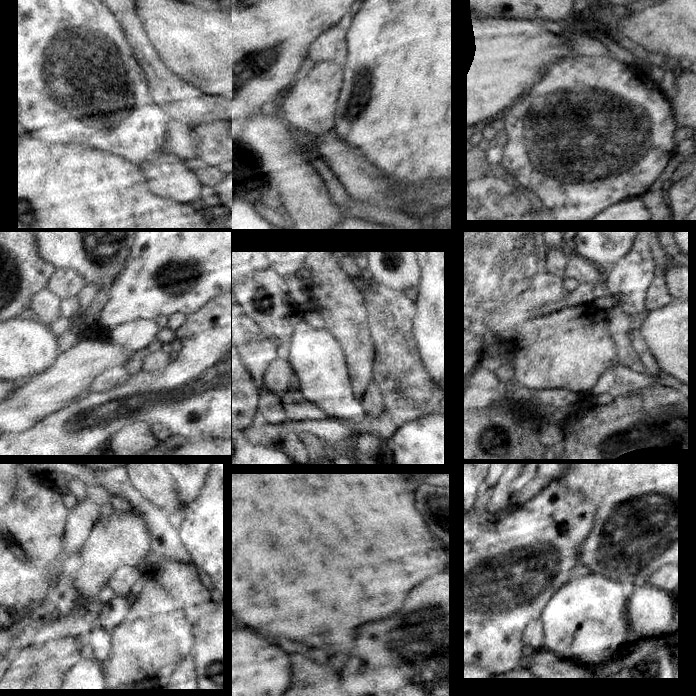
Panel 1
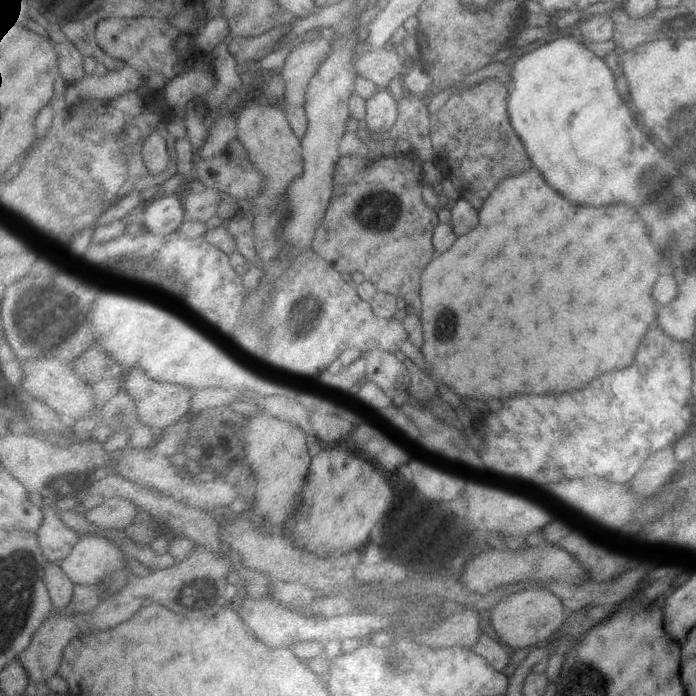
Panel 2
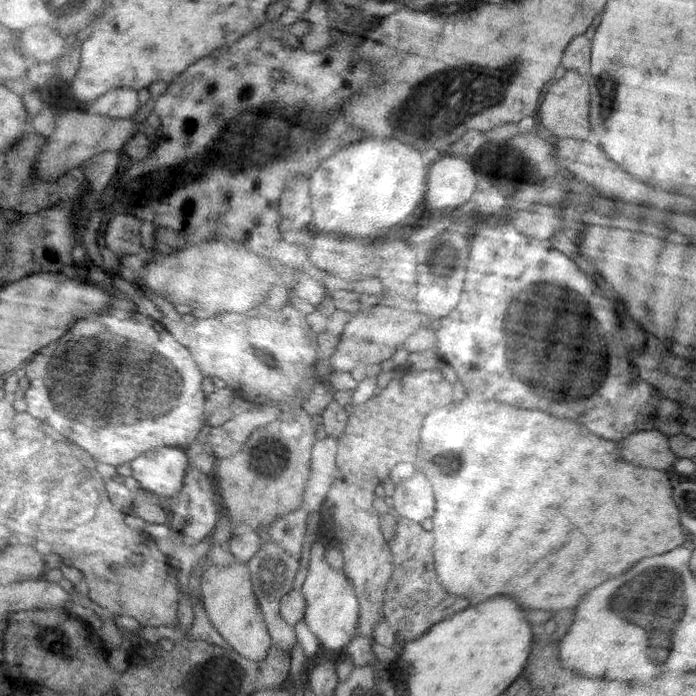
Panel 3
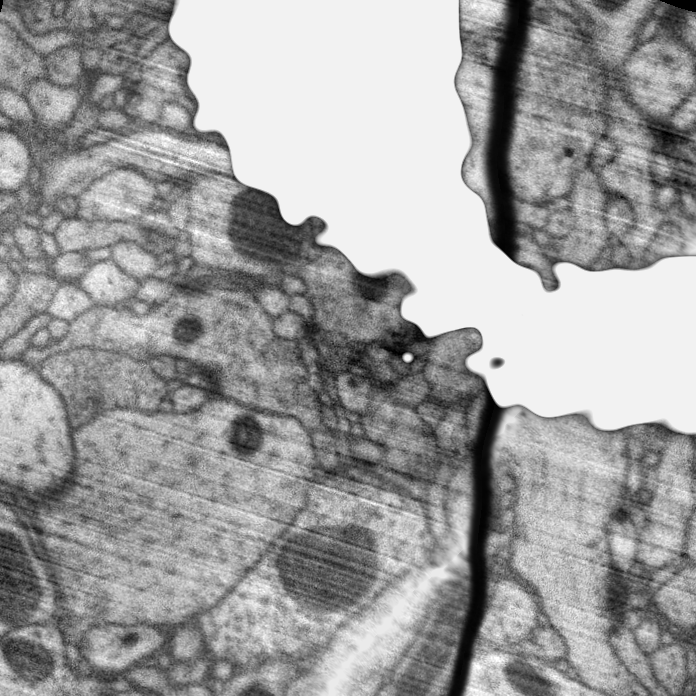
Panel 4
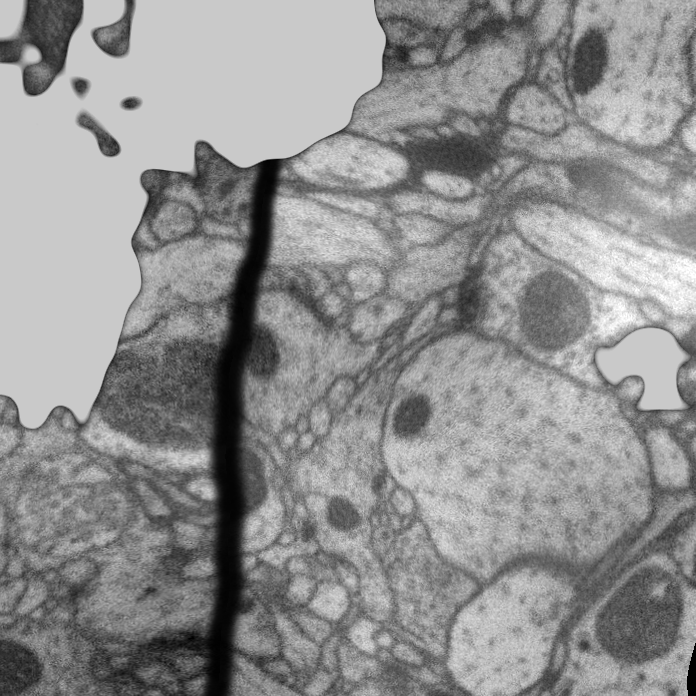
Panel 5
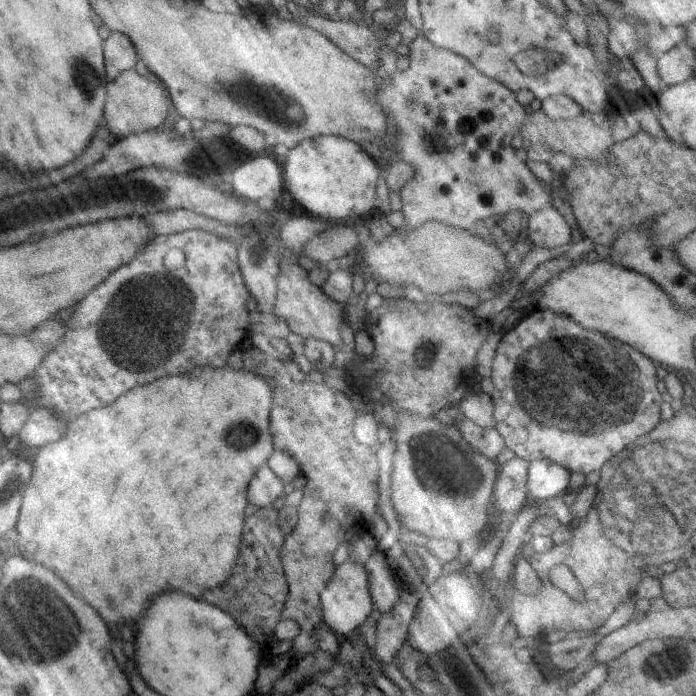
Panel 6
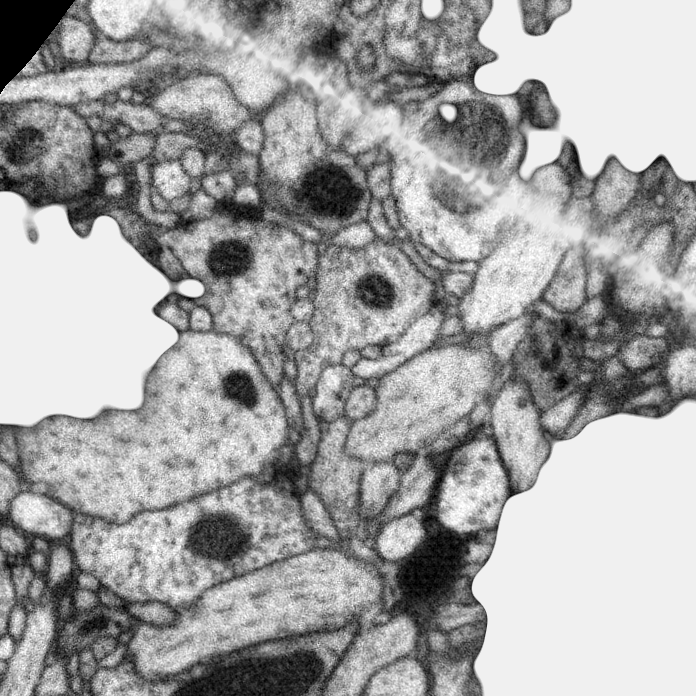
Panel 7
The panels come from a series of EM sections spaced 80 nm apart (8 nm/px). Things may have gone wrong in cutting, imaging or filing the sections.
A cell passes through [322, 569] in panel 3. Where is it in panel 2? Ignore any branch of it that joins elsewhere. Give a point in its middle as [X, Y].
[382, 115]

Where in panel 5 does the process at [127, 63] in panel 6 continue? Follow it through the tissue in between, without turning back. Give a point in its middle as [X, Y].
[551, 75]

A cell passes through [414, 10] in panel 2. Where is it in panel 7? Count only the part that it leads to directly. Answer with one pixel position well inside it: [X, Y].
[138, 118]

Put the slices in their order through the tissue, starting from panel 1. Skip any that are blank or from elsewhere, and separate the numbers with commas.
1, 3, 6, 4, 5, 7, 2

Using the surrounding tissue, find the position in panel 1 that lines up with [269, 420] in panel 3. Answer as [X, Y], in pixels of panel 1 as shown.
[31, 642]

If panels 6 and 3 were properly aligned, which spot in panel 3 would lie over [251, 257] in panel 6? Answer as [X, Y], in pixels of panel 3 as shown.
[455, 273]

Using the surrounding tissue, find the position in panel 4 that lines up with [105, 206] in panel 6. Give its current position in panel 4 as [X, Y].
[439, 615]

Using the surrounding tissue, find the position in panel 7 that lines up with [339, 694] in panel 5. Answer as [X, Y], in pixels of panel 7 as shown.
[98, 120]

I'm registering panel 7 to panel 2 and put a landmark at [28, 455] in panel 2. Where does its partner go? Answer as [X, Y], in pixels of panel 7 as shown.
[654, 247]

